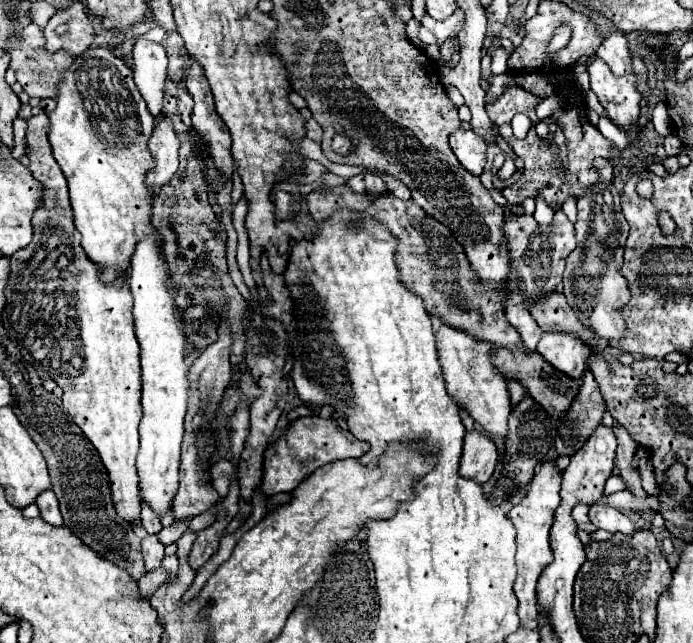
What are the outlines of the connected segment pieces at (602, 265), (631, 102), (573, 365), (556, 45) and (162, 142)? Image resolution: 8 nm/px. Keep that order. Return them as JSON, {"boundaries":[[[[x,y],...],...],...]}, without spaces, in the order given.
{"boundaries":[[[[599,158],[595,166],[601,176],[601,184],[587,188],[587,194],[577,200],[579,218],[575,222],[577,248],[567,258],[563,272],[563,294],[569,304],[575,308],[579,320],[591,328],[597,336],[605,340],[619,340],[627,334],[623,318],[619,316],[621,308],[629,300],[627,280],[621,274],[625,240],[629,234],[629,224],[621,212],[621,196],[613,186],[613,164]]],[[[599,58],[587,62],[587,72],[591,76],[591,90],[597,94],[601,106],[605,108],[613,124],[627,132],[641,134],[637,120],[641,112],[639,102],[643,96],[635,88],[637,76],[631,74],[631,76],[615,78],[611,76],[607,64],[603,64]]],[[[545,332],[537,344],[537,352],[553,368],[577,380],[583,376],[589,348],[583,342],[579,342],[579,338],[575,336],[567,336],[561,332]]],[[[557,28],[557,32],[555,32],[555,36],[553,36],[553,40],[551,40],[551,44],[549,44],[549,52],[555,52],[555,50],[559,50],[559,48],[563,48],[563,44],[567,44],[567,40],[571,38],[571,30],[569,28]]],[[[163,116],[161,122],[153,128],[153,134],[149,138],[149,152],[151,152],[151,156],[153,156],[157,166],[147,176],[147,184],[149,184],[149,188],[155,194],[177,172],[177,166],[179,166],[179,146],[181,146],[181,142],[177,138],[173,122],[167,116]]]]}

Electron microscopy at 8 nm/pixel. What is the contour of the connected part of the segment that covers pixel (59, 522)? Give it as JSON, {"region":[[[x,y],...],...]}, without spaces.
{"region":[[[53,490],[43,492],[37,500],[37,506],[41,510],[43,520],[47,520],[53,526],[63,526],[63,518],[61,518],[61,512],[59,512],[59,502],[57,502]]]}

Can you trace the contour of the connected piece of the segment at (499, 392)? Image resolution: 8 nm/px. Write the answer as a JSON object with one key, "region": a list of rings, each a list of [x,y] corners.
{"region":[[[443,324],[435,332],[437,340],[437,352],[439,352],[439,362],[443,368],[443,378],[445,378],[445,388],[449,396],[465,408],[465,412],[479,422],[489,434],[493,436],[505,436],[507,434],[507,418],[511,412],[511,402],[509,402],[509,390],[505,378],[495,370],[491,364],[491,346],[487,342],[477,342],[471,338],[467,332],[451,328]]]}

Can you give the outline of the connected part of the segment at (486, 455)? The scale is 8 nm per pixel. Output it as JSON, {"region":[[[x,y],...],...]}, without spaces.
{"region":[[[473,430],[465,434],[463,456],[459,462],[459,474],[463,478],[485,484],[491,480],[497,466],[497,448],[491,438]]]}

